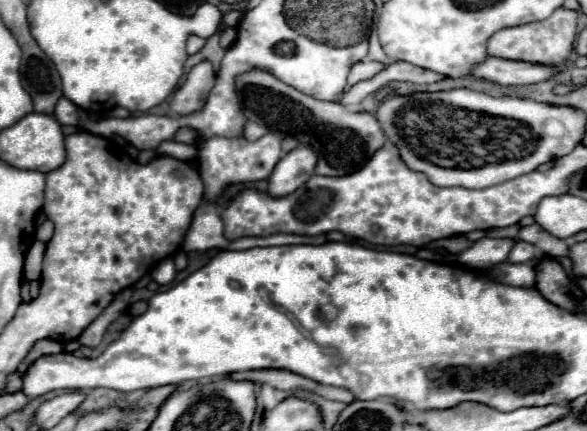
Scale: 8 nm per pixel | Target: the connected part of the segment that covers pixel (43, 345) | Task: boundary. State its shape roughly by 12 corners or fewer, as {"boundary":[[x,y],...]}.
{"boundary":[[52,339],[37,341],[17,370],[20,373],[42,355],[58,354],[63,344]]}

